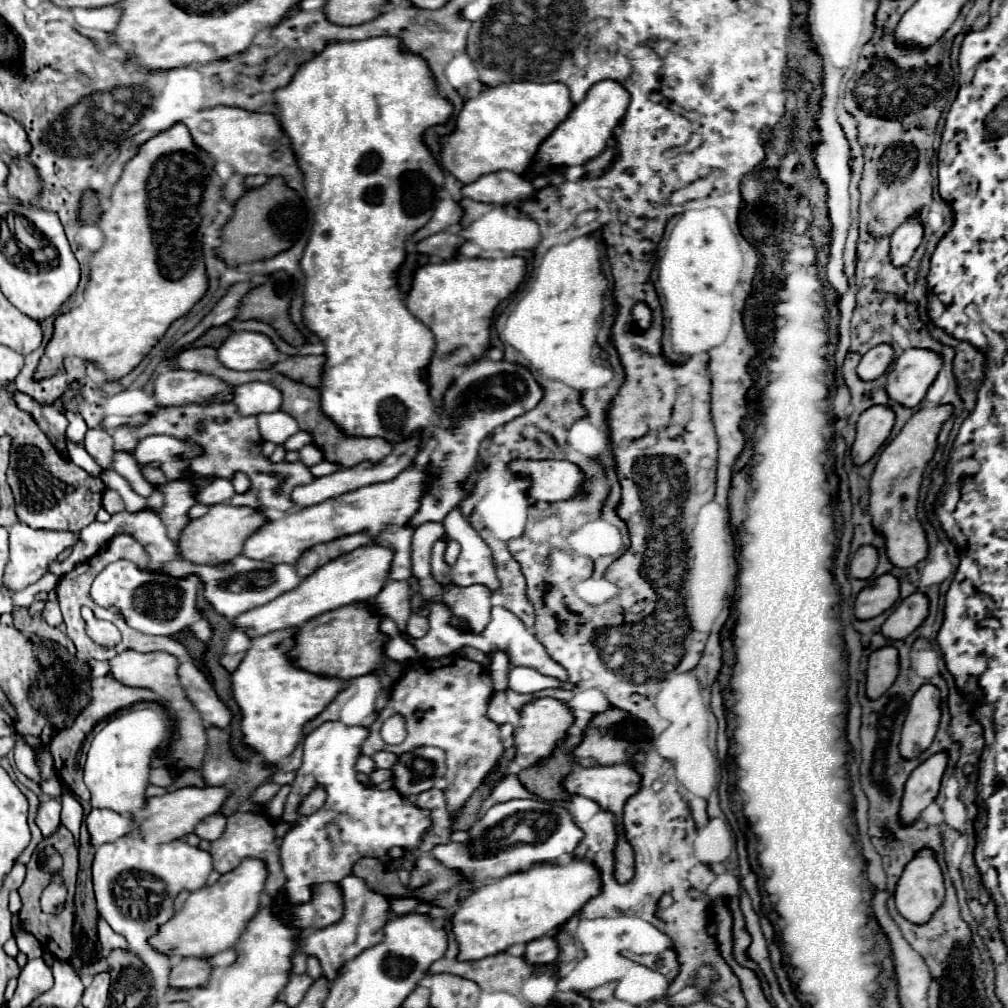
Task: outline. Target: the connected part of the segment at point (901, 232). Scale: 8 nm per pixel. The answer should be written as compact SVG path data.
M914 215L912 221L906 221L904 225L900 225L890 241L890 261L894 267L904 267L908 265L910 257L914 255L916 247L922 241L922 225L918 221L918 217Z

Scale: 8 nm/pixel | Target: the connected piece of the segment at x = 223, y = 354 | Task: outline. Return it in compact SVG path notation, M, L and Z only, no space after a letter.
M232 333L218 347L220 363L226 369L234 371L254 371L254 369L270 369L280 353L272 345L272 341L262 333Z

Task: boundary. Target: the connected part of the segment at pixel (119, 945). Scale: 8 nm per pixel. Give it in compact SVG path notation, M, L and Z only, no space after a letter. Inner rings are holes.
M104 919L98 921L98 939L102 943L102 949L104 953L108 955L112 949L124 949L124 951L132 951L128 947L128 943L124 941L124 937L120 937Z

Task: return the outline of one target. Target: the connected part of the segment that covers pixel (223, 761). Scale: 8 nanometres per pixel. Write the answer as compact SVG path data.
M208 727L206 737L208 737L208 747L210 749L206 751L206 757L204 757L204 763L202 763L202 777L204 777L206 785L228 787L228 791L230 791L228 799L224 801L224 805L222 805L222 809L218 813L222 813L224 817L230 817L238 809L246 807L246 801L250 799L252 789L256 789L266 777L270 777L270 773L274 769L268 769L264 765L248 765L248 763L238 761L230 751L230 735L228 735L228 731L222 733L222 729L218 729L218 727Z

